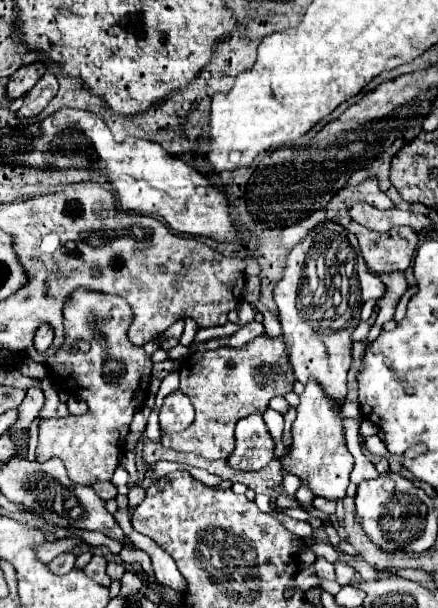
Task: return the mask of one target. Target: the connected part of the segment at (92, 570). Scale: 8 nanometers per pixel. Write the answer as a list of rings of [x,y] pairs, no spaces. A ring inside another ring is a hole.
[[[94,556],[94,558],[90,560],[90,564],[84,568],[84,574],[86,574],[88,578],[92,578],[96,584],[104,586],[104,588],[110,586],[110,578],[106,576],[106,560],[104,560],[102,556]]]

